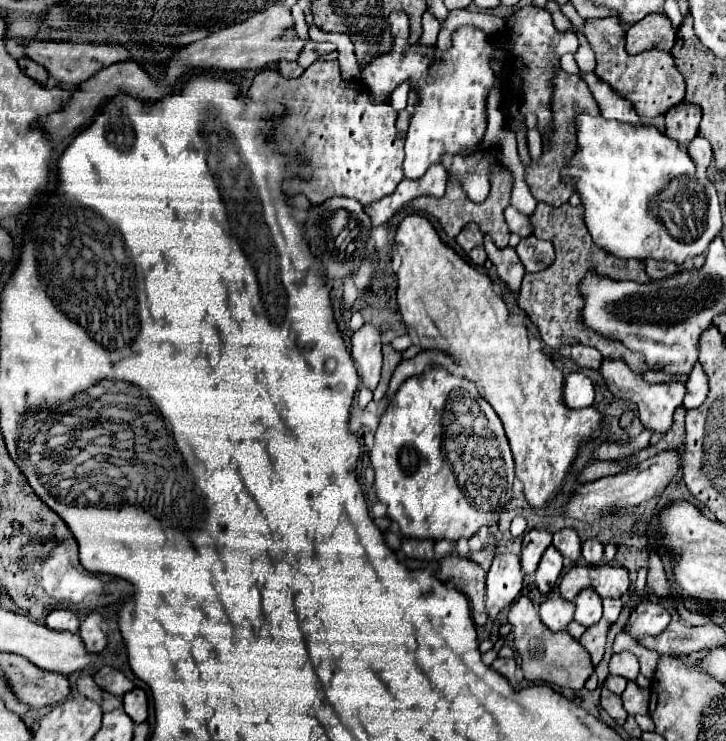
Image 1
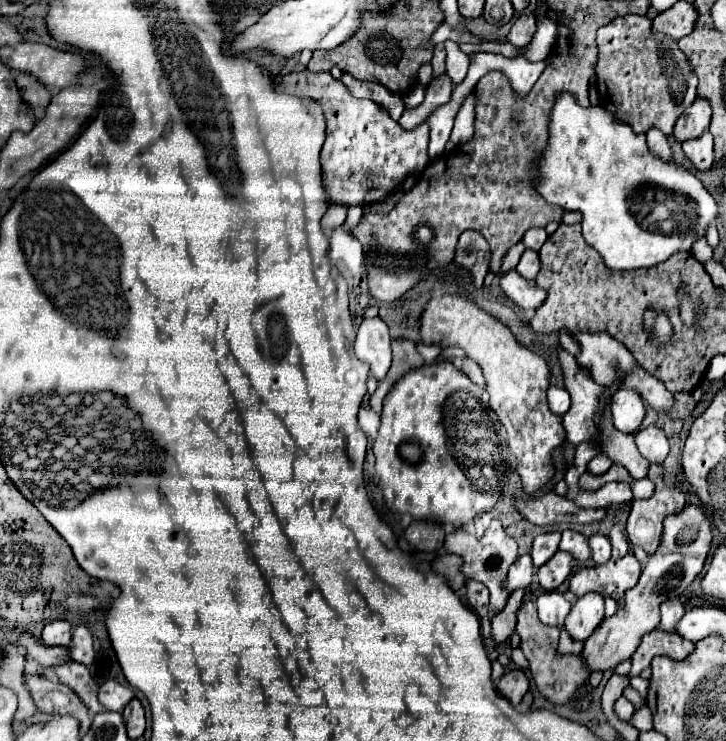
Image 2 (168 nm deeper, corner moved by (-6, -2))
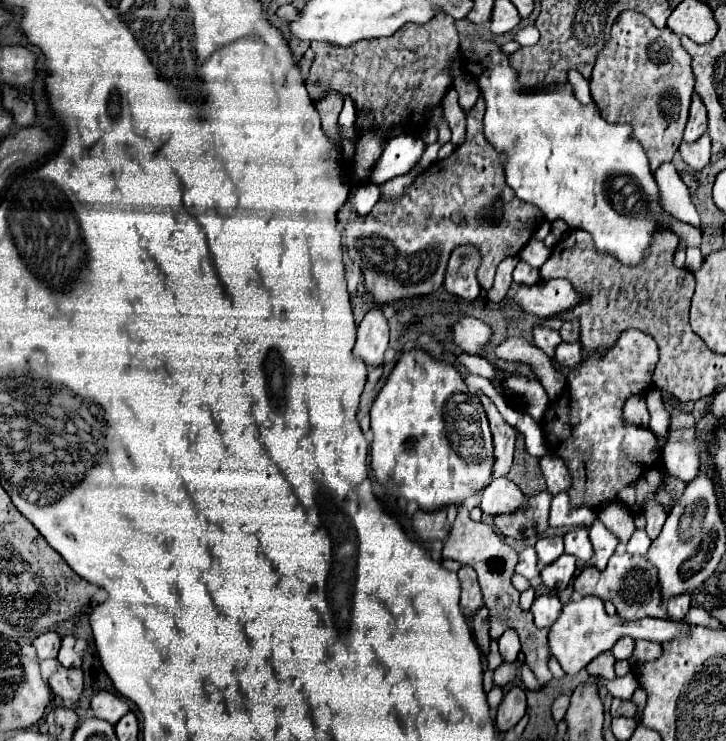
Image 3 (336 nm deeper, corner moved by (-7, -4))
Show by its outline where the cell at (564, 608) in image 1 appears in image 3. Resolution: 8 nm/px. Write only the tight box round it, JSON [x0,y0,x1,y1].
[532,595,562,627]

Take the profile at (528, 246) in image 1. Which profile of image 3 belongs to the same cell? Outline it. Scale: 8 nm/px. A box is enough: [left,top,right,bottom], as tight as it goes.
[514,261,540,285]

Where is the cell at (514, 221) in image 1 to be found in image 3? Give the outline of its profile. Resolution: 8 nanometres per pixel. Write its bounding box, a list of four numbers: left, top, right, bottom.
[518,239,550,269]

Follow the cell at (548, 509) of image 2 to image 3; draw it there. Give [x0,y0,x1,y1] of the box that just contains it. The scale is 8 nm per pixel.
[480,477,528,515]

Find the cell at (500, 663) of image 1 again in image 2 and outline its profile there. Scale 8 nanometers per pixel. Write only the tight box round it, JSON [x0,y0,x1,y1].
[497,669,529,705]

